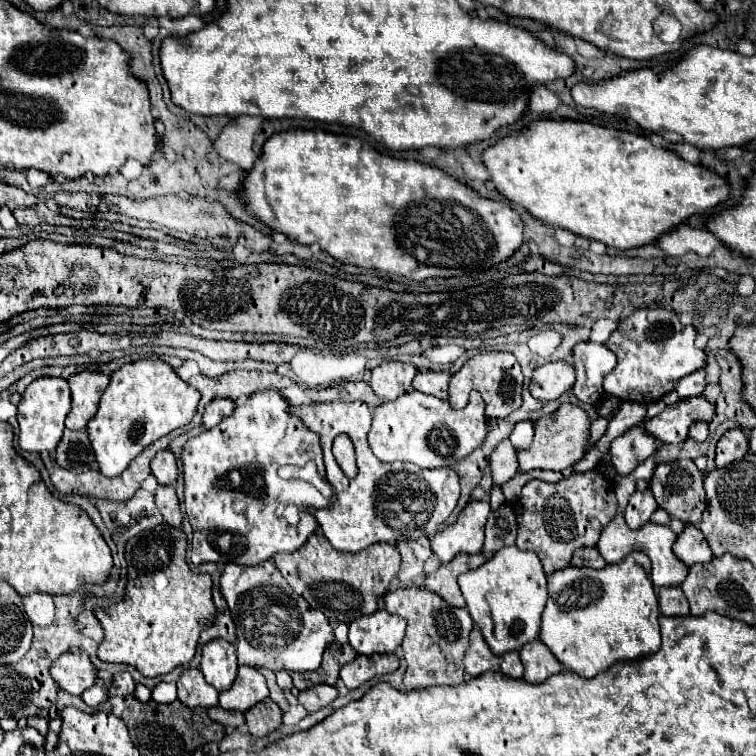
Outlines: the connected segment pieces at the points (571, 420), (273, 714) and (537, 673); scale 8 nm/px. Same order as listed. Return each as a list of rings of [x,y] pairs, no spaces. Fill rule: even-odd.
[[[561,404],[553,414],[535,420],[535,438],[531,448],[527,450],[517,450],[519,456],[519,470],[555,470],[563,472],[569,466],[575,466],[585,454],[589,446],[589,428],[591,428],[591,418],[589,414],[575,404]]]
[[[271,698],[255,704],[255,708],[251,708],[245,714],[249,732],[253,736],[267,736],[267,734],[275,732],[281,726],[281,716],[283,716],[281,708]]]
[[[535,640],[531,644],[525,644],[519,650],[521,662],[525,666],[525,674],[523,678],[527,682],[543,682],[553,674],[561,672],[561,664],[555,658],[555,654],[551,654],[549,648],[545,648],[545,644],[541,644],[541,640]]]

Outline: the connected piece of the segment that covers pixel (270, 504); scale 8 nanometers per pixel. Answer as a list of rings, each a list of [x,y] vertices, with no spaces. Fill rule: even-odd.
[[[263,390],[249,396],[245,406],[235,408],[235,412],[223,420],[217,428],[205,430],[199,436],[191,438],[183,448],[183,474],[185,474],[185,512],[193,526],[191,540],[191,562],[195,566],[203,562],[235,562],[247,566],[259,566],[265,560],[271,560],[275,552],[295,552],[299,550],[311,534],[319,530],[317,518],[309,512],[309,508],[325,508],[329,500],[325,500],[319,492],[285,492],[283,480],[277,476],[279,464],[307,464],[315,460],[319,468],[323,466],[323,450],[319,434],[309,430],[303,420],[289,412],[289,402],[277,390]],[[231,474],[237,476],[239,482],[233,480]],[[299,512],[299,520],[291,522]]]

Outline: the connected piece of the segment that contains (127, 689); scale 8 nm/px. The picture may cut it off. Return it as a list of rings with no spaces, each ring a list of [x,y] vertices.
[[[119,672],[113,676],[113,684],[109,688],[109,696],[131,696],[135,692],[135,680],[129,672]]]

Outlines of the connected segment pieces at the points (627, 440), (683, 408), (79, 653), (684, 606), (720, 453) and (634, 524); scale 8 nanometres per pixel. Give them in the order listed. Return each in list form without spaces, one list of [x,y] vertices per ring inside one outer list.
[[[643,424],[633,426],[611,444],[611,460],[617,474],[631,474],[657,448],[657,438],[651,436]]]
[[[693,396],[667,406],[659,416],[645,422],[645,428],[665,444],[679,444],[687,440],[687,430],[697,420],[711,422],[715,418],[715,404],[705,396]]]
[[[69,650],[51,666],[51,676],[69,694],[81,696],[97,680],[97,670],[85,650]]]
[[[679,586],[659,588],[659,610],[663,616],[689,616],[689,604]]]
[[[741,428],[727,430],[723,438],[717,442],[717,458],[715,464],[717,468],[723,468],[731,462],[741,460],[749,452],[749,438]]]
[[[635,490],[629,498],[629,504],[625,508],[625,522],[629,528],[641,528],[643,524],[649,522],[651,514],[657,510],[659,506],[655,504],[655,498],[651,496],[649,490],[639,492]]]

